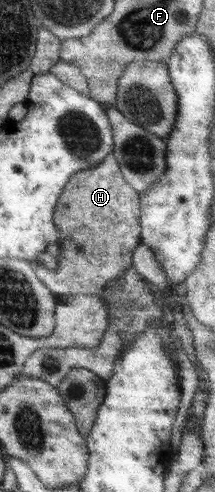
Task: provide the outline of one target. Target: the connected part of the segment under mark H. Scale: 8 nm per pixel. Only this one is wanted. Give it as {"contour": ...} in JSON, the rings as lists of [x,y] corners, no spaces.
{"contour":[[[114,153],[91,169],[72,174],[54,212],[60,232],[59,267],[51,270],[38,264],[35,275],[55,296],[99,295],[105,285],[116,292],[118,284],[114,278],[132,266],[133,251],[142,242],[139,215],[138,194],[125,180]]]}

